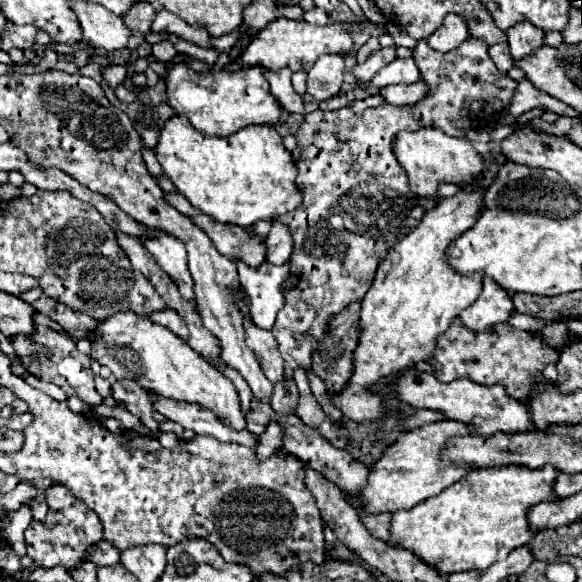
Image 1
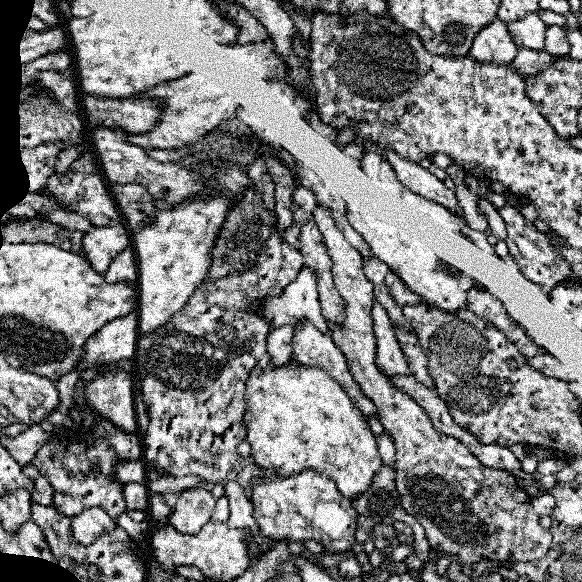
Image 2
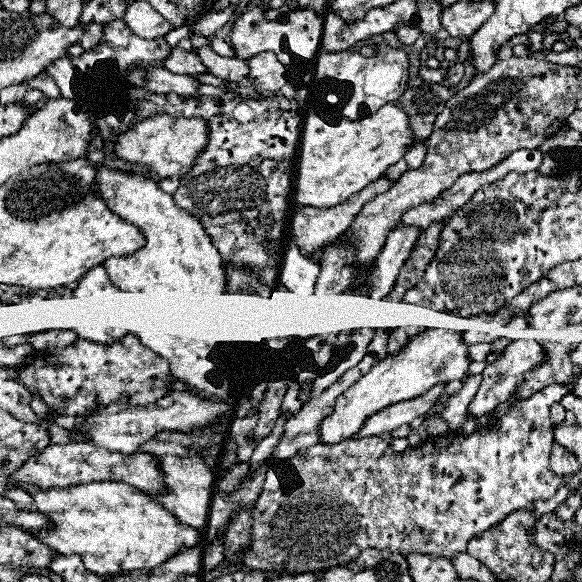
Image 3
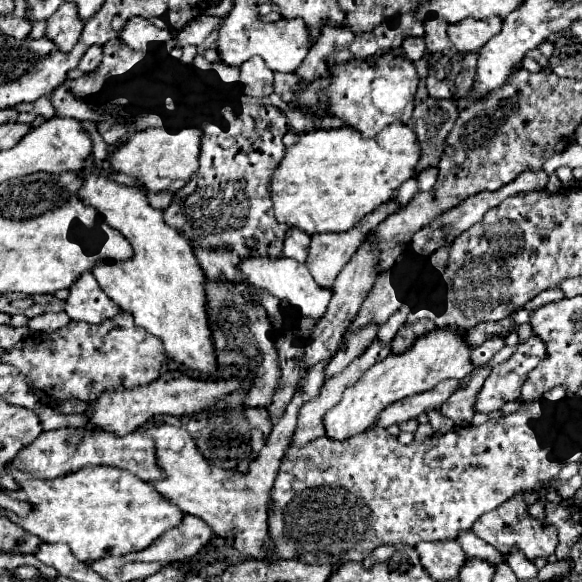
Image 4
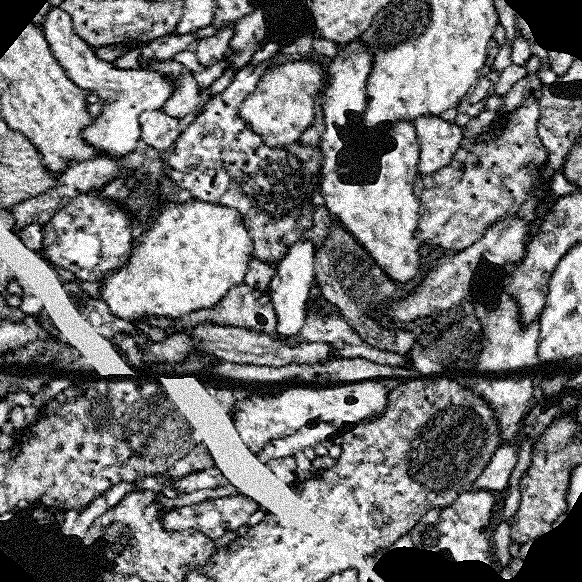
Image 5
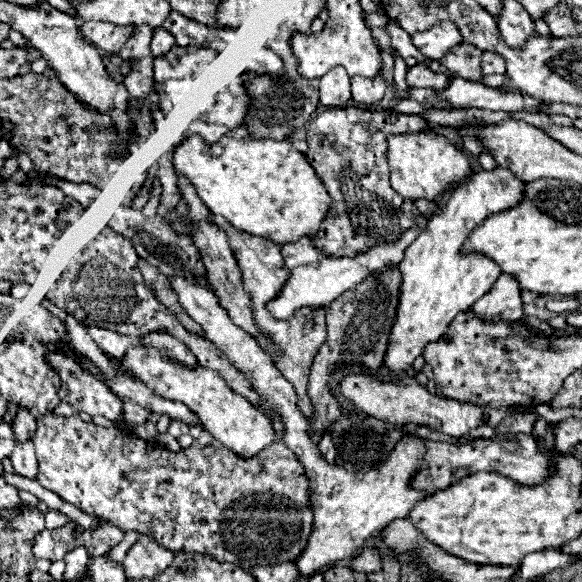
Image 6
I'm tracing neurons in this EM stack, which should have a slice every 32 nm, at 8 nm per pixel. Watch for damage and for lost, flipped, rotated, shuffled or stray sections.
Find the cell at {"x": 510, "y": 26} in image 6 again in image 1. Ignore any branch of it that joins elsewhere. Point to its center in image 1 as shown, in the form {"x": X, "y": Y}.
{"x": 526, "y": 37}

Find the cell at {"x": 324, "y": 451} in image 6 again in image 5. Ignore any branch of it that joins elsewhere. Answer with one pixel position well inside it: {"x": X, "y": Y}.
{"x": 422, "y": 362}

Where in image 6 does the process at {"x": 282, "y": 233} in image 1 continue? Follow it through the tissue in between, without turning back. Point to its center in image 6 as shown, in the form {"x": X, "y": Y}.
{"x": 303, "y": 252}

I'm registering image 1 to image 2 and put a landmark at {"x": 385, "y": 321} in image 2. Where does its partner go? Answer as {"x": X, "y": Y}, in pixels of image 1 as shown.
{"x": 181, "y": 292}

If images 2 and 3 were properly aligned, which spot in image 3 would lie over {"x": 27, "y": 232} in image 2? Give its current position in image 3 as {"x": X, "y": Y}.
{"x": 18, "y": 295}

